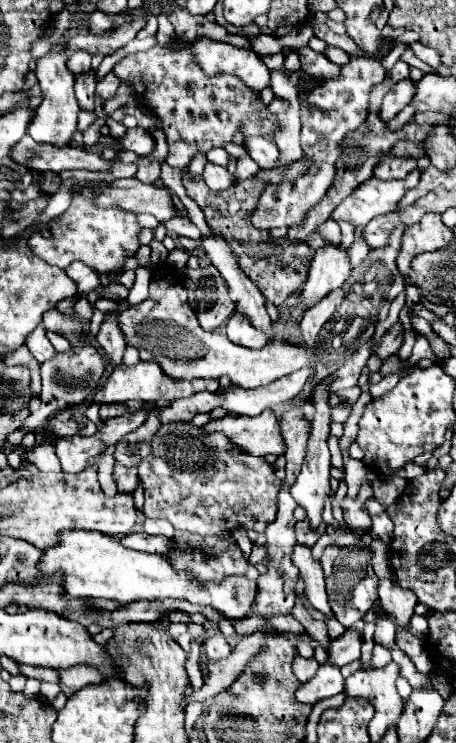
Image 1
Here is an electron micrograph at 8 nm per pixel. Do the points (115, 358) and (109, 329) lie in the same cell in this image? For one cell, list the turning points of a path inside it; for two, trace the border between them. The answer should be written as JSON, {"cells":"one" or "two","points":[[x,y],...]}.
{"cells":"one","points":[[114,332]]}

